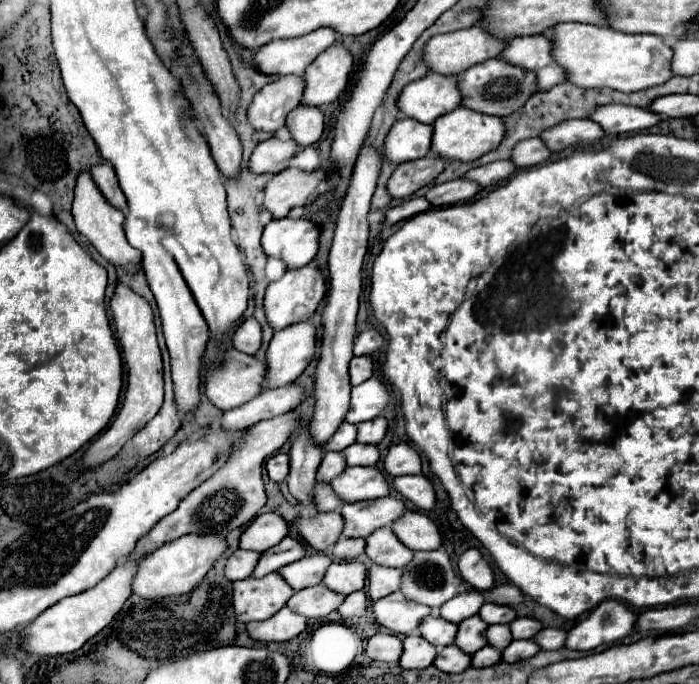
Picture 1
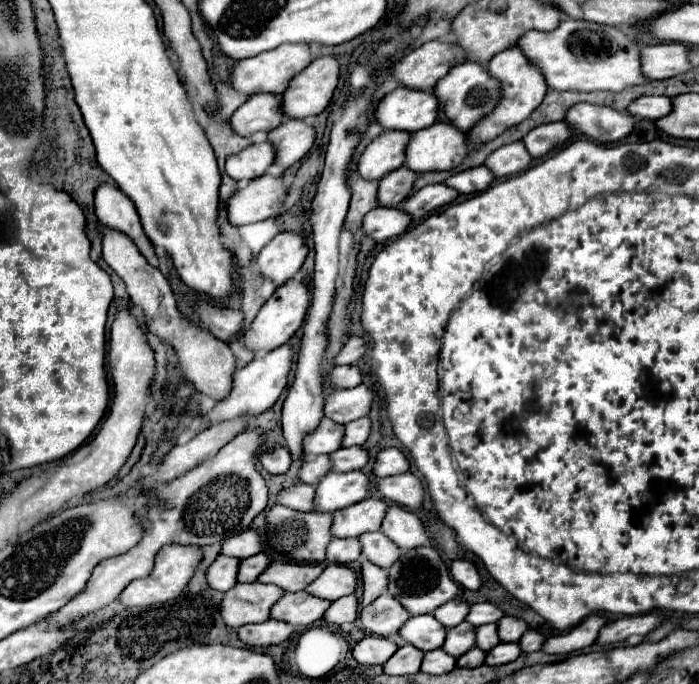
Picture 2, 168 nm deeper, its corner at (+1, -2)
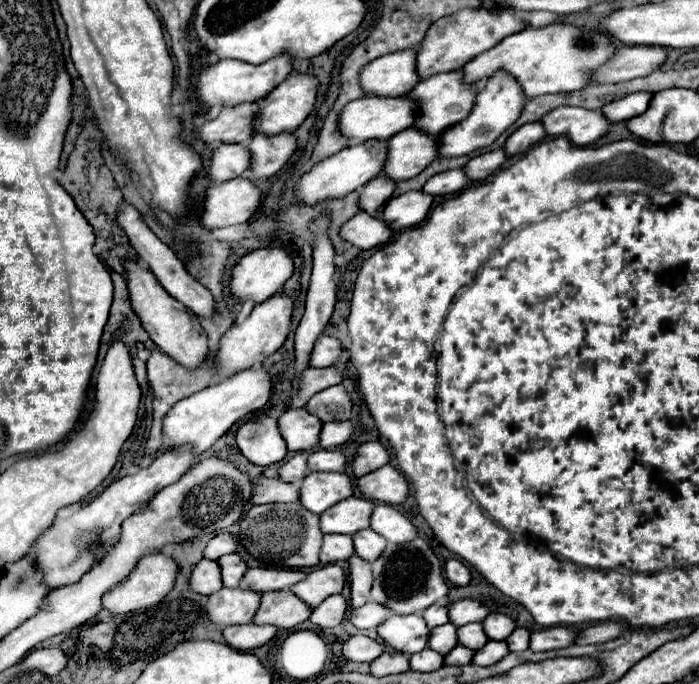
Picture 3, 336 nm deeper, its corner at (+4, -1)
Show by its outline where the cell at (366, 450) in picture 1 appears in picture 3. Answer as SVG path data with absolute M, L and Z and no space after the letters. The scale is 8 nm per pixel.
M315 450L309 454L307 468L321 472L339 472L345 468L345 456L339 450Z

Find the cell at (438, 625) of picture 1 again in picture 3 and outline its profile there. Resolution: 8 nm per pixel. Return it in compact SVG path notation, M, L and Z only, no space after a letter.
M417 614L409 616L389 616L383 624L377 626L377 634L383 642L403 654L421 652L429 640L429 628L425 620Z

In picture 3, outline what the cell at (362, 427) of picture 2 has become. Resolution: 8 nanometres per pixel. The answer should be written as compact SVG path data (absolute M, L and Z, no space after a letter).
M325 422L319 434L319 446L321 448L335 448L349 440L353 432L353 424L347 422Z

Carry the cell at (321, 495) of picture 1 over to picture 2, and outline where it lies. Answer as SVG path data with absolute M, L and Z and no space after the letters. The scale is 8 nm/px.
M298 483L298 485L292 485L284 491L280 491L278 503L286 505L290 509L296 509L296 511L312 511L314 509L314 495L316 495L314 485Z

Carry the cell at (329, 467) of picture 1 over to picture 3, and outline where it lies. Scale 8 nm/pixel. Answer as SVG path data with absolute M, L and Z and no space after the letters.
M297 452L291 460L283 462L279 468L279 478L283 482L293 482L293 484L303 480L303 474L307 474L307 456L309 452Z

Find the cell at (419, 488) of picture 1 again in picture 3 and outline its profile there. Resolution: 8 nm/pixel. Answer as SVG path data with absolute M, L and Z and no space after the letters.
M391 464L357 478L357 488L367 500L379 500L385 504L401 504L409 492L405 476Z

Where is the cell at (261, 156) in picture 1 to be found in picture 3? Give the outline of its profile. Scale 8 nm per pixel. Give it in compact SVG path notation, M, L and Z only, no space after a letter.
M219 144L213 148L207 176L211 184L221 184L241 176L251 164L251 154L243 144Z

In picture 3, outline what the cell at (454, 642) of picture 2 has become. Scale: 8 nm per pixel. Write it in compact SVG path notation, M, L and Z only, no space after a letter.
M451 622L449 624L443 624L443 626L431 630L431 636L429 636L429 644L427 646L431 650L435 650L435 652L441 652L445 656L447 652L451 652L451 648L457 646L455 636L457 636L457 628Z

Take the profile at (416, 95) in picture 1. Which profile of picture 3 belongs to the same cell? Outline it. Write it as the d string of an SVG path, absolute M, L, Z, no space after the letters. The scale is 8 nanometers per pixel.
M363 96L359 100L349 102L337 120L337 130L341 136L353 140L353 142L367 142L367 140L389 140L397 132L409 128L415 120L417 106L415 100L409 100L407 96L401 96L399 100L379 100L379 96Z

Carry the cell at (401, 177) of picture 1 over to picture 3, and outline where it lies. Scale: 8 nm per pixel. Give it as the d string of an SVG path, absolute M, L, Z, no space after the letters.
M377 176L369 180L359 192L359 208L373 218L379 216L385 204L389 202L393 190L395 190L395 182L387 180L387 176Z

